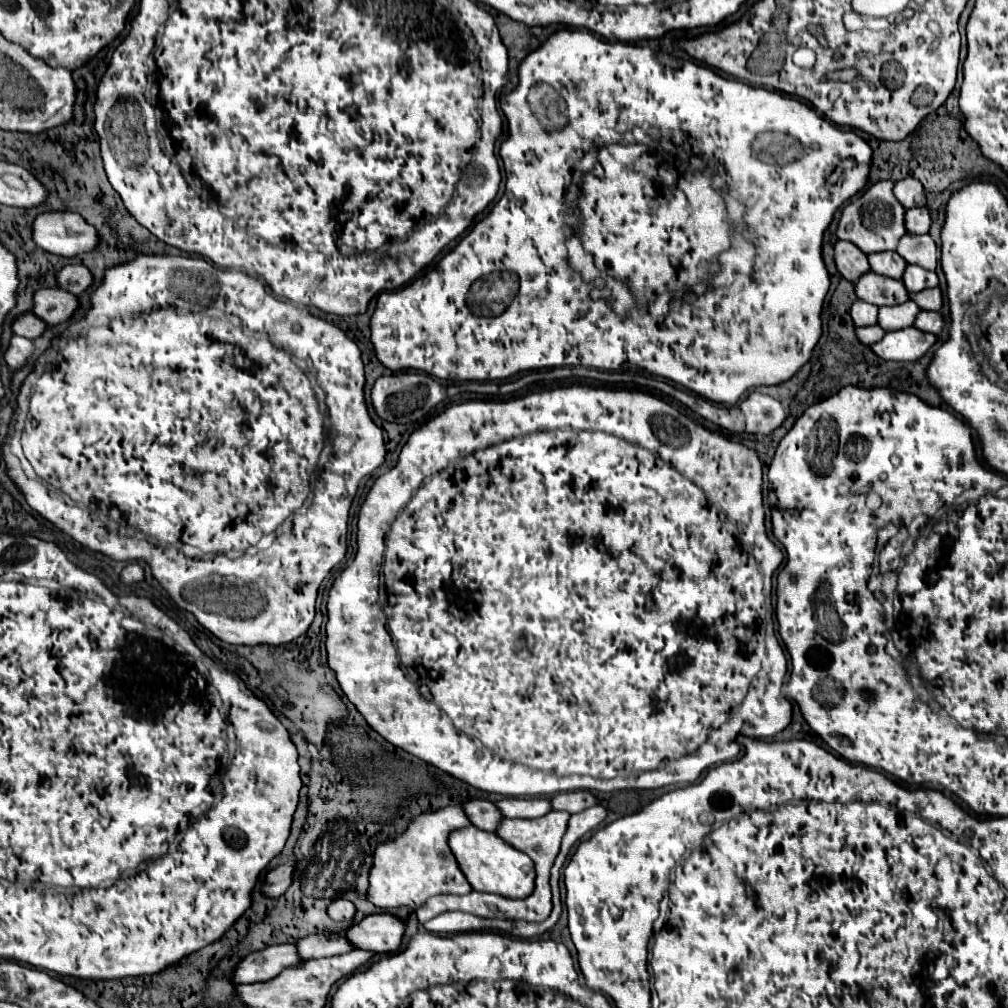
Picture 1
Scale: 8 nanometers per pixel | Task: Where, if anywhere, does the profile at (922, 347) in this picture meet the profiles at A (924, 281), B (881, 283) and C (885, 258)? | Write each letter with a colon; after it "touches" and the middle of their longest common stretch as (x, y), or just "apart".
A: apart
B: apart
C: apart

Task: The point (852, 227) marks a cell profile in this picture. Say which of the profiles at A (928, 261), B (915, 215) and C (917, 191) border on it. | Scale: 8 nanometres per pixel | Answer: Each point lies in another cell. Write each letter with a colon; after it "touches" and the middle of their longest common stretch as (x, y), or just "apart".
A: touches (899, 239)
B: touches (905, 221)
C: touches (896, 197)

